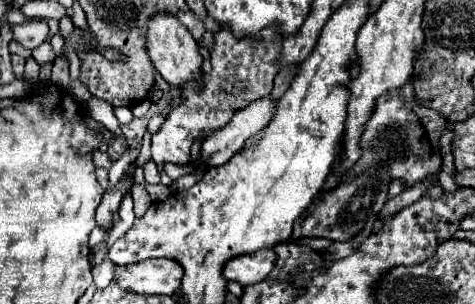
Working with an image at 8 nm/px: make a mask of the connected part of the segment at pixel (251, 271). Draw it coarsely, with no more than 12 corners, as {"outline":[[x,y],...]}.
{"outline":[[273,249],[237,255],[223,275],[241,285],[259,283],[271,273]]}

